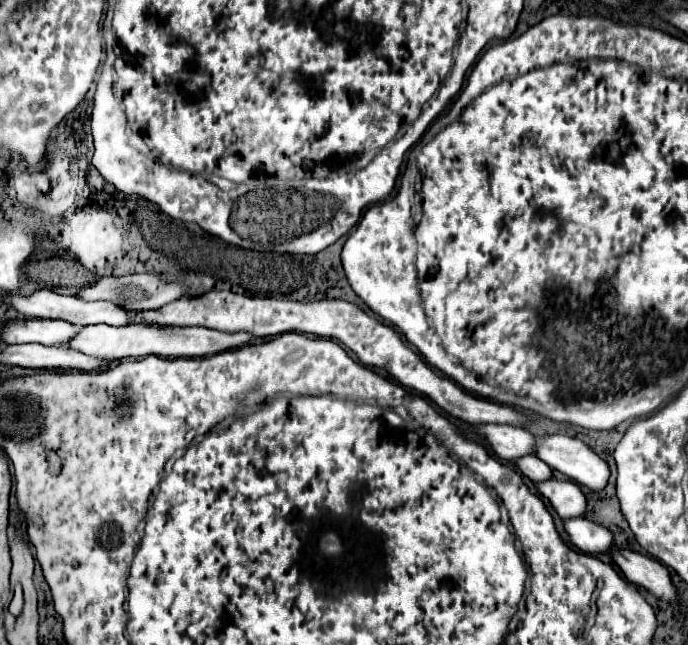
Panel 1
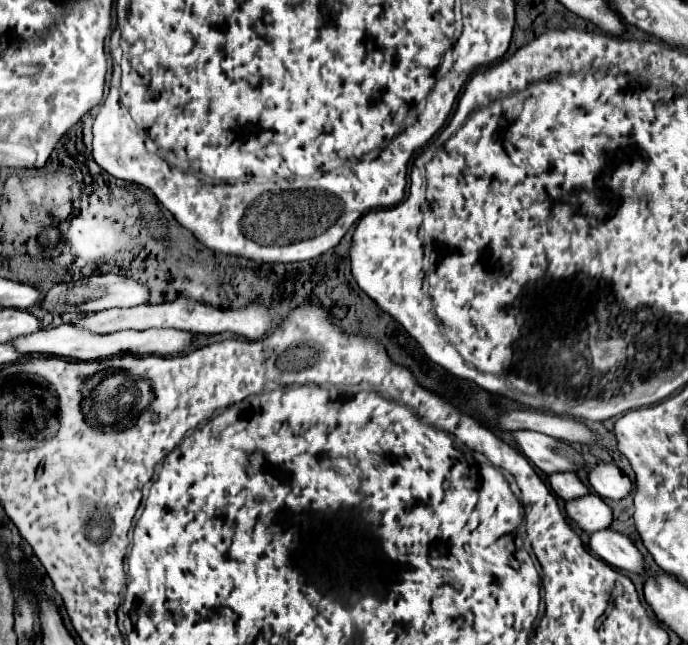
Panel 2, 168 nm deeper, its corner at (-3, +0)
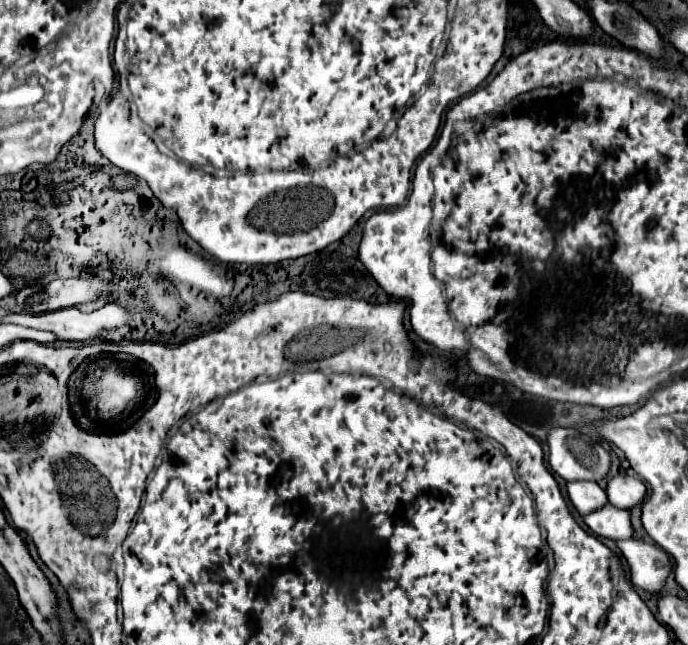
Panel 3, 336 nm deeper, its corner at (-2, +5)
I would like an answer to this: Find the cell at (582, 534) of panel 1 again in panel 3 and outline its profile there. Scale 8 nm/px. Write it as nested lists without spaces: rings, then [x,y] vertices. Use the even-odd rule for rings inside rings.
[[[622,540],[618,542],[618,548],[632,570],[632,584],[650,594],[660,594],[672,572],[668,554],[660,546],[642,540]]]

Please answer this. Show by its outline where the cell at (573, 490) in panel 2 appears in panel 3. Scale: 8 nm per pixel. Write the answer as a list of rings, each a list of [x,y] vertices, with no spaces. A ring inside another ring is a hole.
[[[568,482],[566,490],[570,502],[582,516],[600,510],[608,502],[606,490],[600,488],[596,482]]]

